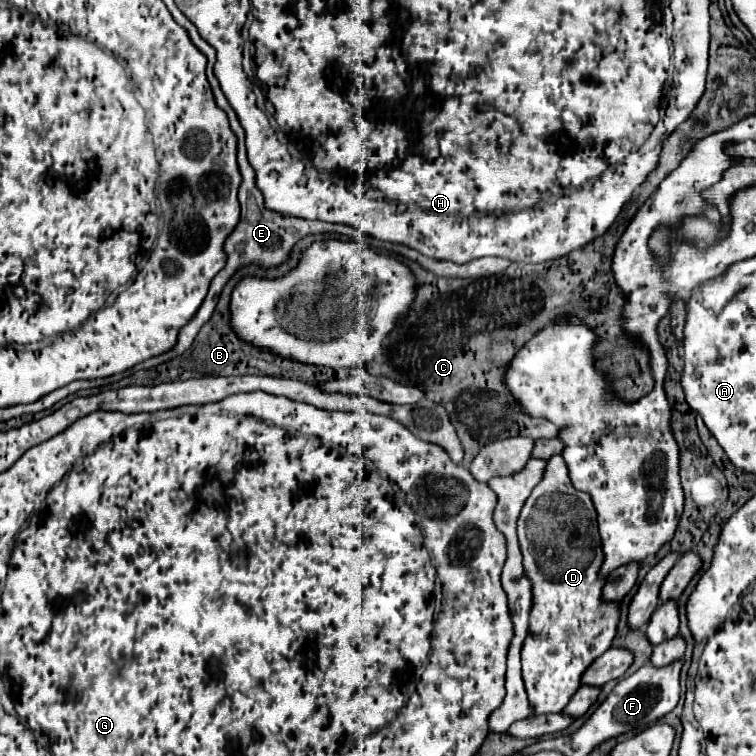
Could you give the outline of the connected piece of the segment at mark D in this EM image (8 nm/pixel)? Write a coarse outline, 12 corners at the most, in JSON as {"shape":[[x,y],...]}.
{"shape":[[561,456],[517,522],[535,714],[563,712],[617,636],[591,496]]}

